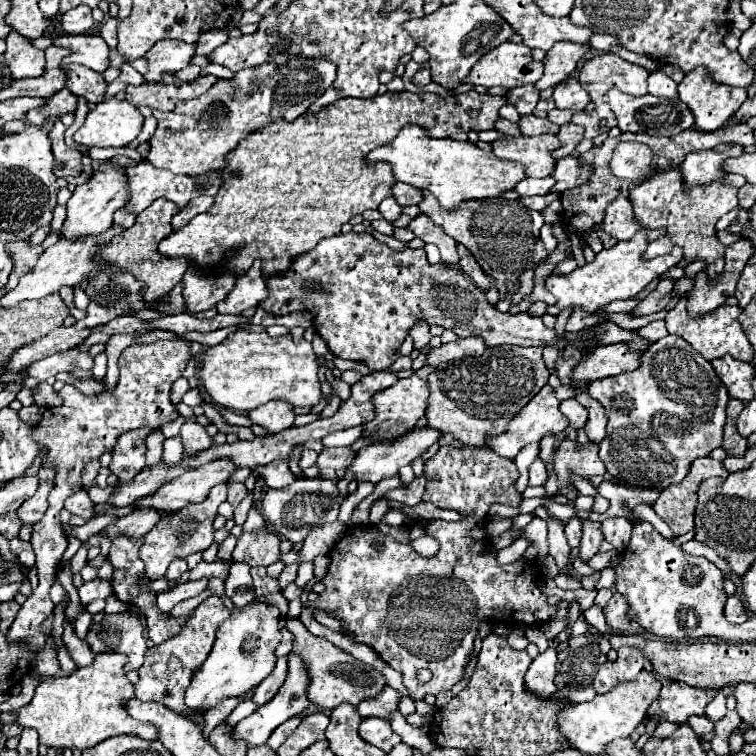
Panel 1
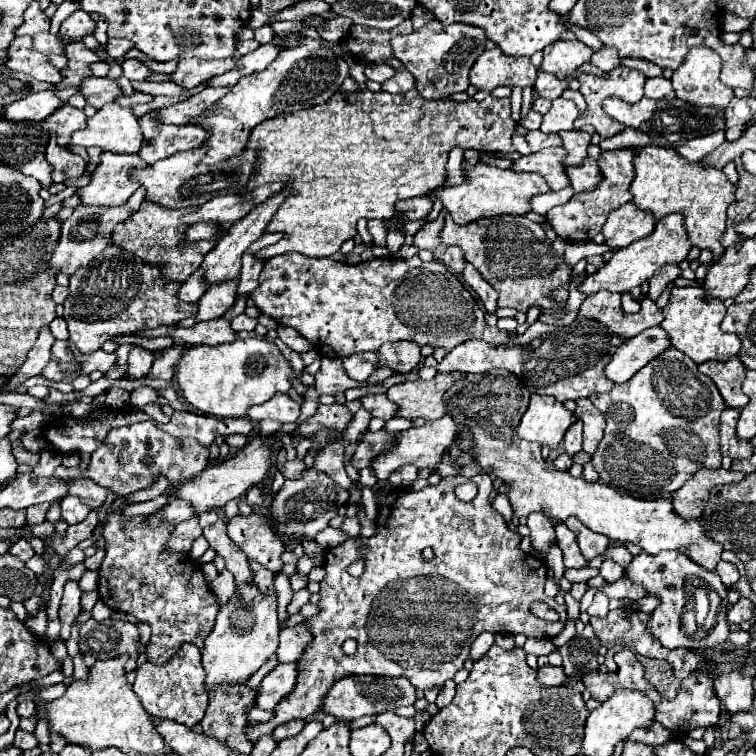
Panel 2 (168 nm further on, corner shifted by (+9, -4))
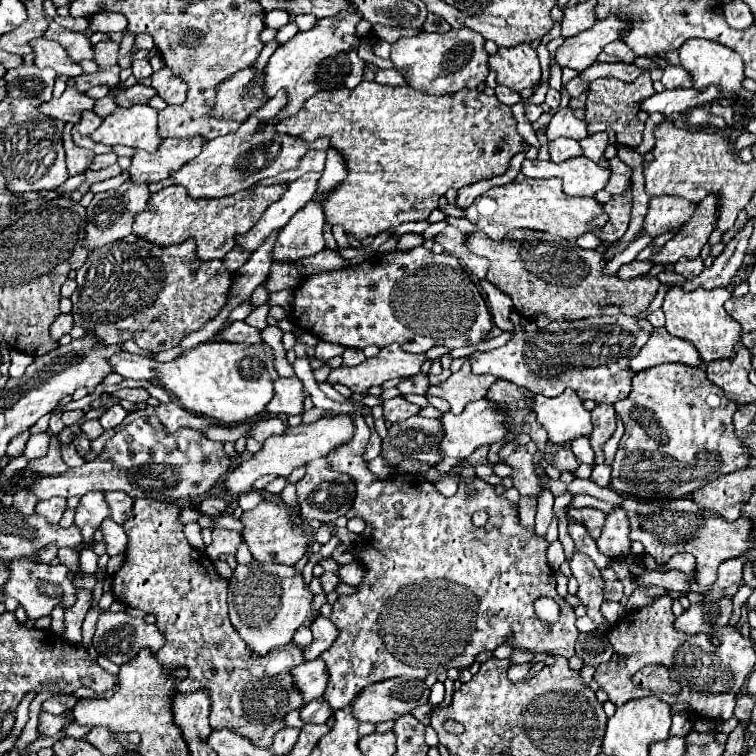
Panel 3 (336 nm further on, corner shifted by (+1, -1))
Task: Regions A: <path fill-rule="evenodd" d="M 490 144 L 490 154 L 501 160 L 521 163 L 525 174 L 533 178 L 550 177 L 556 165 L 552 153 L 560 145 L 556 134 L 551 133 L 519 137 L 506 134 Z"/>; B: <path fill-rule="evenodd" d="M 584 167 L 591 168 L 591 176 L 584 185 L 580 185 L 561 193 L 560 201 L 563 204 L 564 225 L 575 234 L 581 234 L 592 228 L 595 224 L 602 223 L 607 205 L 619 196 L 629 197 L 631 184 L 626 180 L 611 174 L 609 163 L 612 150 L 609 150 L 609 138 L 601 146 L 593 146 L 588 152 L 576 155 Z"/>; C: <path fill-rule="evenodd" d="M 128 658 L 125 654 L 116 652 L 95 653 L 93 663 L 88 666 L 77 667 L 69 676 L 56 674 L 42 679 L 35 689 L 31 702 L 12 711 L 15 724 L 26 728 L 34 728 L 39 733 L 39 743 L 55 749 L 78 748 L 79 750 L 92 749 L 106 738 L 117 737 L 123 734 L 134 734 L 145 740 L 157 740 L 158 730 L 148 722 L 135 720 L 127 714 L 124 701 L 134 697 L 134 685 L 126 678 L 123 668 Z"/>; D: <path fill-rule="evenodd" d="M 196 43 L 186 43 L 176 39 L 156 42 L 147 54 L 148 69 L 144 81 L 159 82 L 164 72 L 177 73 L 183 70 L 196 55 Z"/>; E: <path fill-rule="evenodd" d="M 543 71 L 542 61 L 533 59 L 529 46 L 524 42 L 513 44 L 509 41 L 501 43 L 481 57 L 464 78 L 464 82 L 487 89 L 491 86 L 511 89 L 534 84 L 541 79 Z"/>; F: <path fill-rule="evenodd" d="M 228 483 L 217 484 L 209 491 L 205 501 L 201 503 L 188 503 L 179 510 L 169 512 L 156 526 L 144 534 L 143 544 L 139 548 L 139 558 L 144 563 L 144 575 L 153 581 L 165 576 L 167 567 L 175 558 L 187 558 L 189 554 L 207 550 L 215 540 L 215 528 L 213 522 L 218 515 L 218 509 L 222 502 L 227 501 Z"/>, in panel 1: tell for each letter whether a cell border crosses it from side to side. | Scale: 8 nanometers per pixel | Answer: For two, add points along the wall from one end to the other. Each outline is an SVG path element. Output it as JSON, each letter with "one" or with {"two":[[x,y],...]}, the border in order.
{"A":"one","B":"one","C":"one","D":"one","E":"one","F":"one"}

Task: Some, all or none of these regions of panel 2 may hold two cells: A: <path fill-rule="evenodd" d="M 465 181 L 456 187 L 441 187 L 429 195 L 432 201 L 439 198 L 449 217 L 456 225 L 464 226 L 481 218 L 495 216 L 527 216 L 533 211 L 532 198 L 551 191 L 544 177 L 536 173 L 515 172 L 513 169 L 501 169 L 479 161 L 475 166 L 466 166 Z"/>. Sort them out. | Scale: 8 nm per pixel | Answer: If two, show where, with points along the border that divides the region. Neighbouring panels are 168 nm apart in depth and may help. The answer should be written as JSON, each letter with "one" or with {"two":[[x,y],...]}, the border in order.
{"A":"one"}

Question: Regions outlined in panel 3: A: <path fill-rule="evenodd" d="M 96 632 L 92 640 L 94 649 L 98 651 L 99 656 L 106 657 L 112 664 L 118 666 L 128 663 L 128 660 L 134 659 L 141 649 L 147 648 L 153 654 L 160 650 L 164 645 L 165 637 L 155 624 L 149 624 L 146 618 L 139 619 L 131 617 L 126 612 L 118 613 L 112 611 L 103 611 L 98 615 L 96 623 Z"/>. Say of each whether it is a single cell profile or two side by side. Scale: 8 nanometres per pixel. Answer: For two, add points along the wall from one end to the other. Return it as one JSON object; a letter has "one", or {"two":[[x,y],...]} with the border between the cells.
{"A":"one"}

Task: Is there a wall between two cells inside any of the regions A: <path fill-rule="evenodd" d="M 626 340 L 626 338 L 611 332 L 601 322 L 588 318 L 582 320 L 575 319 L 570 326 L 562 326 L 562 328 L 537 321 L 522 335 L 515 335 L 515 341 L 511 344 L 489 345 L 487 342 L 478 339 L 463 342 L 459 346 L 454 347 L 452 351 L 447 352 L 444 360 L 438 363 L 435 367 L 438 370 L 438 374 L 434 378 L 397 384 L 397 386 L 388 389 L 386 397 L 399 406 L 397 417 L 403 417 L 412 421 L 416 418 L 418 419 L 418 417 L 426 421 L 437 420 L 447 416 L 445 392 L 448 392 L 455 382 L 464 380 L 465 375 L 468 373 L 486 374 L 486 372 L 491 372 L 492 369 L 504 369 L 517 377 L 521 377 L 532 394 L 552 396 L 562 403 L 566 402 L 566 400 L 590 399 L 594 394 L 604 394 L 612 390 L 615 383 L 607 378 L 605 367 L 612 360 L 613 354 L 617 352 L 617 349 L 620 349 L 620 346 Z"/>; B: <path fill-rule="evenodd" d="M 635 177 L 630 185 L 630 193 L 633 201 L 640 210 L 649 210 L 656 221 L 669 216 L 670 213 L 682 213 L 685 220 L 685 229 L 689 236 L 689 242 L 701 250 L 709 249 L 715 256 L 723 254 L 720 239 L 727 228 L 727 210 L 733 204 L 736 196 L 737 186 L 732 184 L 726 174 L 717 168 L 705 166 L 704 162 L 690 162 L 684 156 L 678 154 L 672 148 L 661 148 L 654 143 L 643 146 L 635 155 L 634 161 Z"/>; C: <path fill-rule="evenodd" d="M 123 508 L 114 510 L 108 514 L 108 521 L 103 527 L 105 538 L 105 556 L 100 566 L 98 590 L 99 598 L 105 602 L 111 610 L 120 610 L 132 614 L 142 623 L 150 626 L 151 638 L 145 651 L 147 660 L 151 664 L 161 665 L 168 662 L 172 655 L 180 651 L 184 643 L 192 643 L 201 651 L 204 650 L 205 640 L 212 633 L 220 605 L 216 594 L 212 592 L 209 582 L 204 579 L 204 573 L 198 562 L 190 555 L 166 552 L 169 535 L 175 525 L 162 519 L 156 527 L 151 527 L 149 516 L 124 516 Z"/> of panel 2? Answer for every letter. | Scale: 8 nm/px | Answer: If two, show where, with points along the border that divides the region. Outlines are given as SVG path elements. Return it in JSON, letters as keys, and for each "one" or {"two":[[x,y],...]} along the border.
{"A":{"two":[[438,373],[457,371],[464,375]]},"B":"one","C":"one"}

